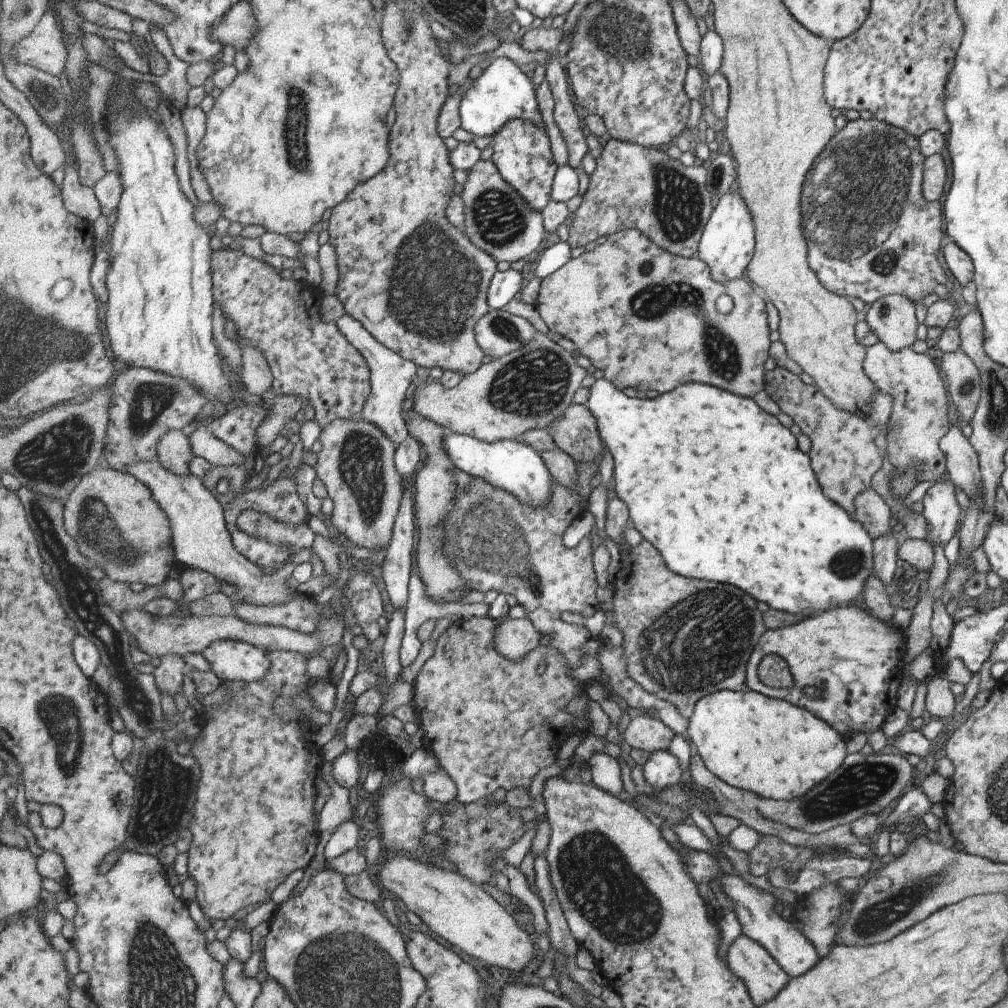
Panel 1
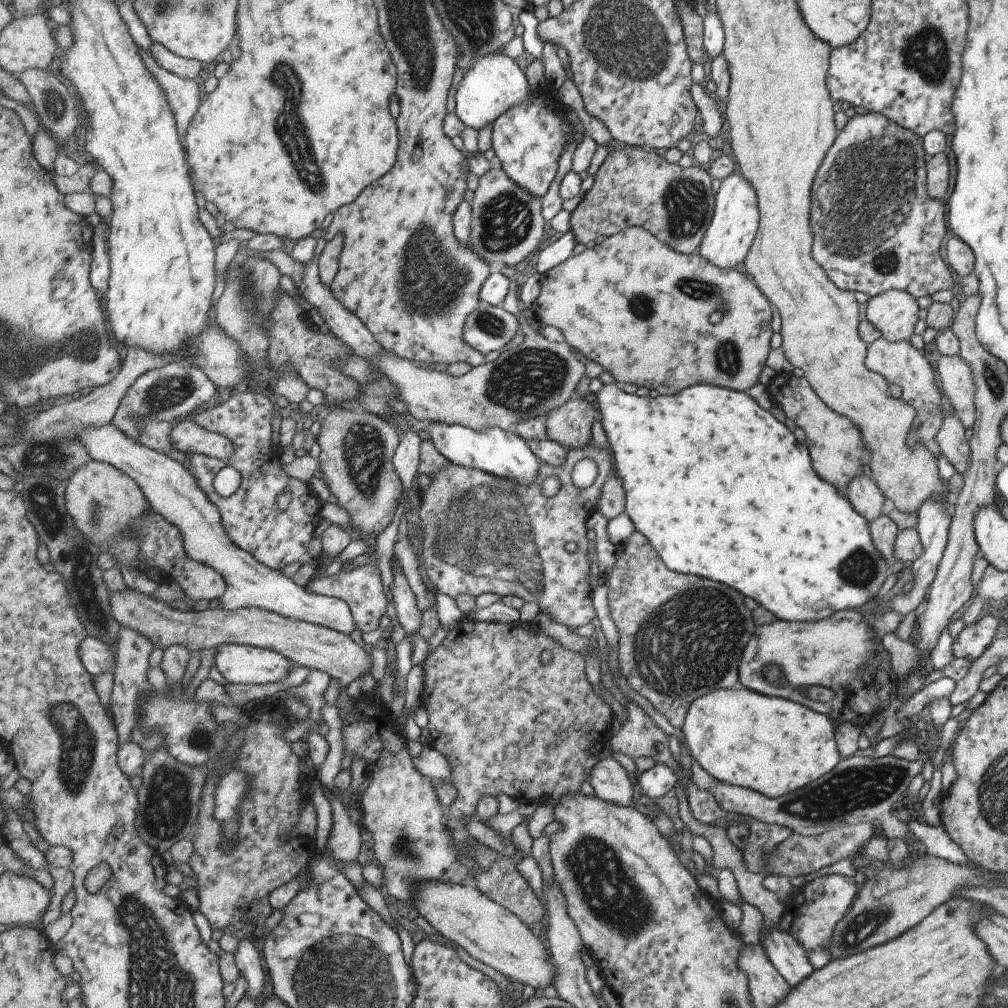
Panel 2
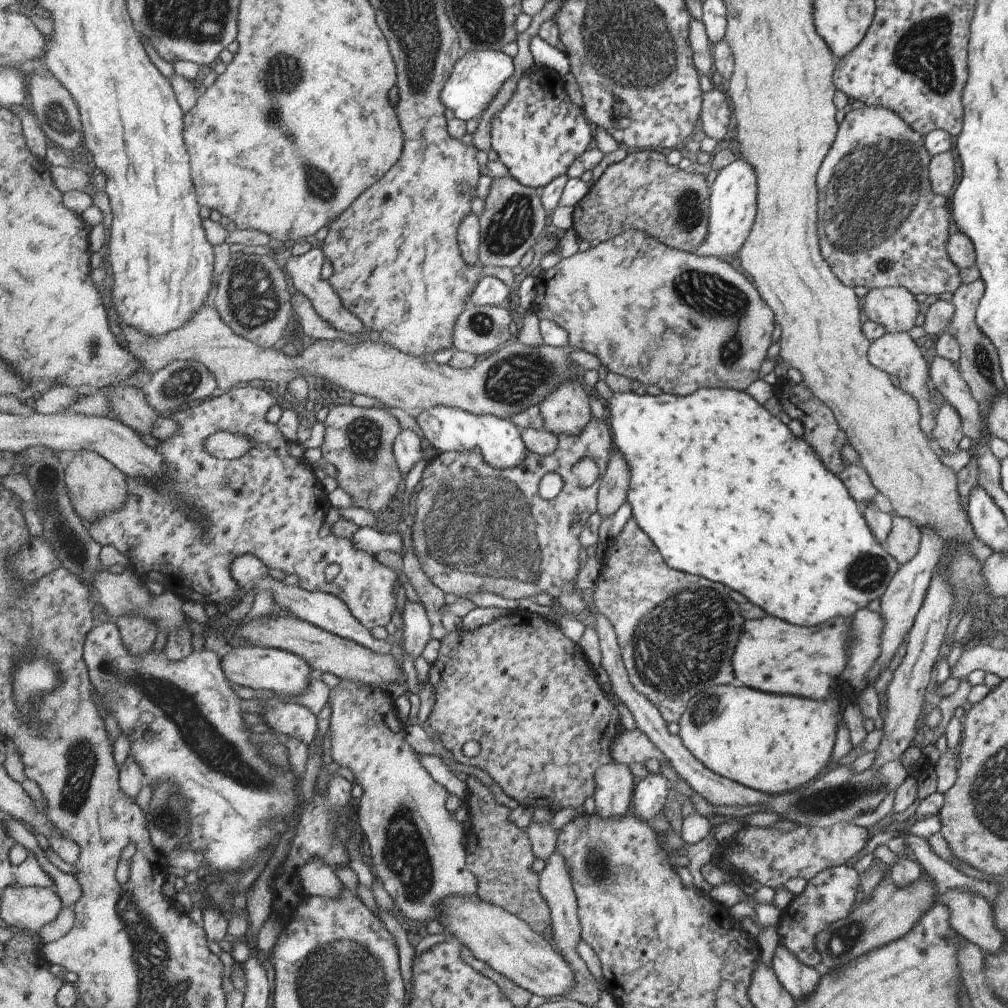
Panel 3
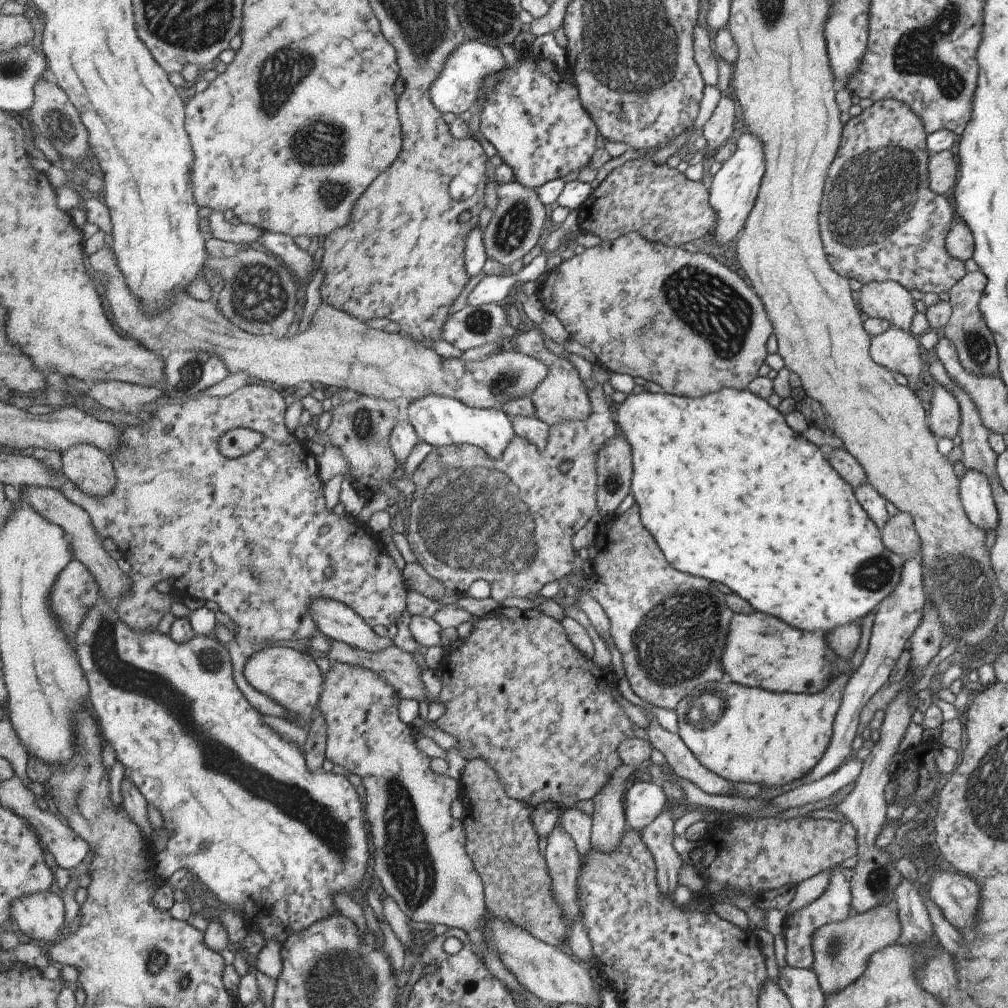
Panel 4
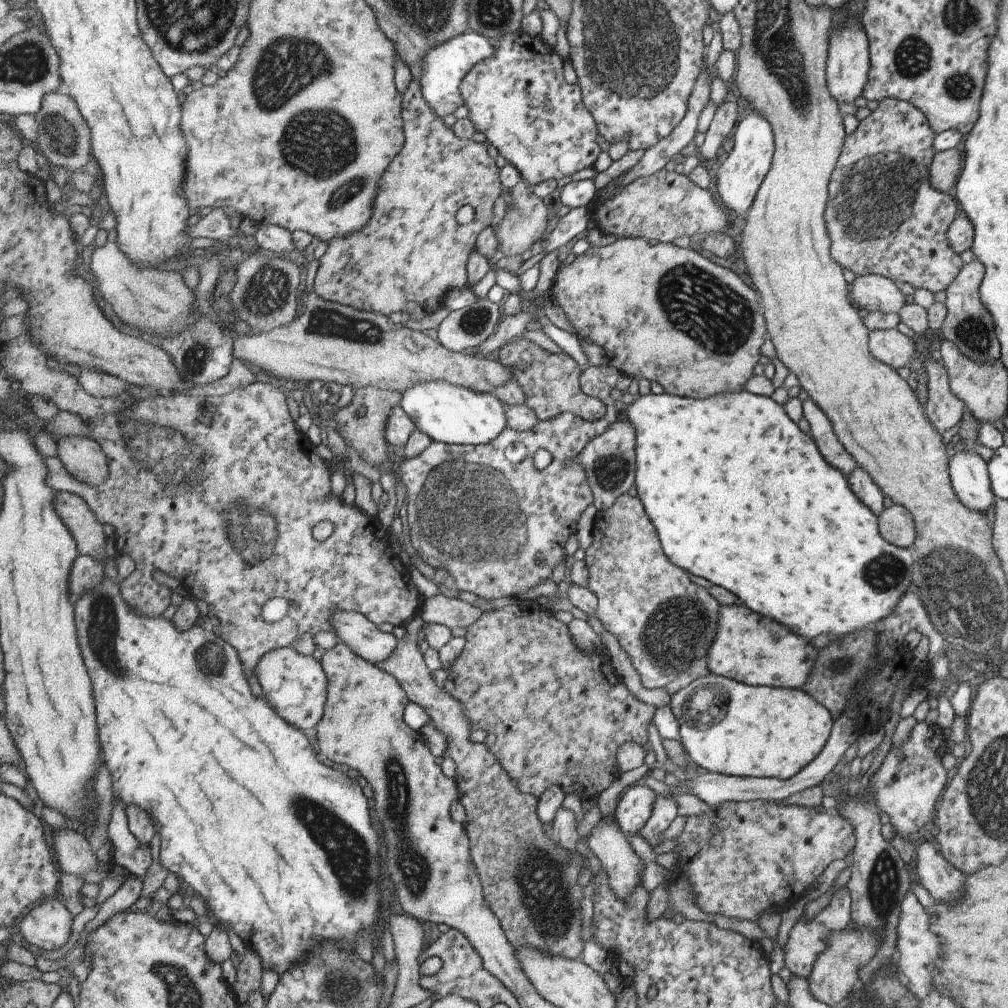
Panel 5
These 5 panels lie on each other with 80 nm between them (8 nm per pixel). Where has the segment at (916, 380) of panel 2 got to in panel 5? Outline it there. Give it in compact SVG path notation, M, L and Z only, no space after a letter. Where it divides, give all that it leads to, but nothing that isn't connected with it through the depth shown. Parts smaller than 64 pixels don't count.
M896 329L868 331L868 351L873 358L892 369L901 366L909 368L915 352L915 342Z

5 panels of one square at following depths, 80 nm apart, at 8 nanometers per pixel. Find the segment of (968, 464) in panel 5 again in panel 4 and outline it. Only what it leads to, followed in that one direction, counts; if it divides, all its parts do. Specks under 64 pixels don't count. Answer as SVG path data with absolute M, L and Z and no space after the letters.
M966 468L966 471L961 477L955 478L955 483L958 486L962 507L969 522L984 532L987 532L987 530L995 531L998 527L998 514L986 476Z

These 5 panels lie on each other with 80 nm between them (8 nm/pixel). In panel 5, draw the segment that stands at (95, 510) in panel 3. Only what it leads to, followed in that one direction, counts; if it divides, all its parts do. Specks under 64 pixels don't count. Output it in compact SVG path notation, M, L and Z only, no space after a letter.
M72 436L58 444L61 462L77 480L103 484L110 477L110 462L104 448L93 438Z

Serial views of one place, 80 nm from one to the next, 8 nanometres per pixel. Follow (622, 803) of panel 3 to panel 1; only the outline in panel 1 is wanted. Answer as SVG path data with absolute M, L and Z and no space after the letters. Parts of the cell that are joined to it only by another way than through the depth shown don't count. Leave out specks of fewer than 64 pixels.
M595 752L586 765L591 773L591 783L617 797L622 788L618 762L607 753Z

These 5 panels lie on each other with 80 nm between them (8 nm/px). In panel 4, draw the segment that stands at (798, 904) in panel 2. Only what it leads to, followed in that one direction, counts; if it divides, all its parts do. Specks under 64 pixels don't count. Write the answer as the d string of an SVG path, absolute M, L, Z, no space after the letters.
M833 867L829 872L829 880L823 892L809 904L795 910L792 915L785 916L781 932L785 945L784 960L791 968L811 969L814 961L812 932L821 925L844 921L851 914L851 879L852 869Z

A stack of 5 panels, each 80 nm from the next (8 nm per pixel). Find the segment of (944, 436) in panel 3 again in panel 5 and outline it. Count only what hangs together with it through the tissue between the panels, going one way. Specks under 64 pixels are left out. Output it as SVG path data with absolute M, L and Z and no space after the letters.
M925 350L926 358L923 362L927 374L927 400L924 415L933 425L933 428L943 434L945 430L951 430L957 422L960 422L964 413L964 404L949 388L948 376L941 365Z

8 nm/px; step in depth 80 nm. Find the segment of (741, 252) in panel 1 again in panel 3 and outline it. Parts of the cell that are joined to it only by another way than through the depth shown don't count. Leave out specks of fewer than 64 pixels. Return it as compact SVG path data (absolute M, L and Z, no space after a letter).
M740 155L733 162L725 165L725 168L717 173L713 184L706 189L706 201L708 205L707 232L701 244L697 247L693 246L693 250L688 252L700 257L715 257L717 260L721 258L721 261L729 256L737 256L738 250L743 246L751 230L756 215L756 176L752 165L749 165L748 161L745 161Z

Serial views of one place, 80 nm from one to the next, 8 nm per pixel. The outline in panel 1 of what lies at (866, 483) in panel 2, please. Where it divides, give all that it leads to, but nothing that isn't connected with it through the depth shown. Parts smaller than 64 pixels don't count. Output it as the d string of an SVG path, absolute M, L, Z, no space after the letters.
M871 488L854 498L854 518L862 524L871 540L897 530L897 526L889 526L889 509L885 501Z

